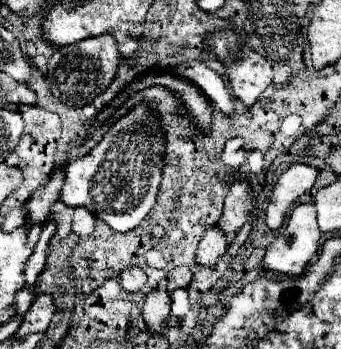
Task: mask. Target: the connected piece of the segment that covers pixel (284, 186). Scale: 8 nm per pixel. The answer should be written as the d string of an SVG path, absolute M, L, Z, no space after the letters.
M292 164L280 176L266 212L266 224L270 230L282 228L288 210L302 194L310 192L310 188L316 182L316 176L318 176L318 170L308 164Z

